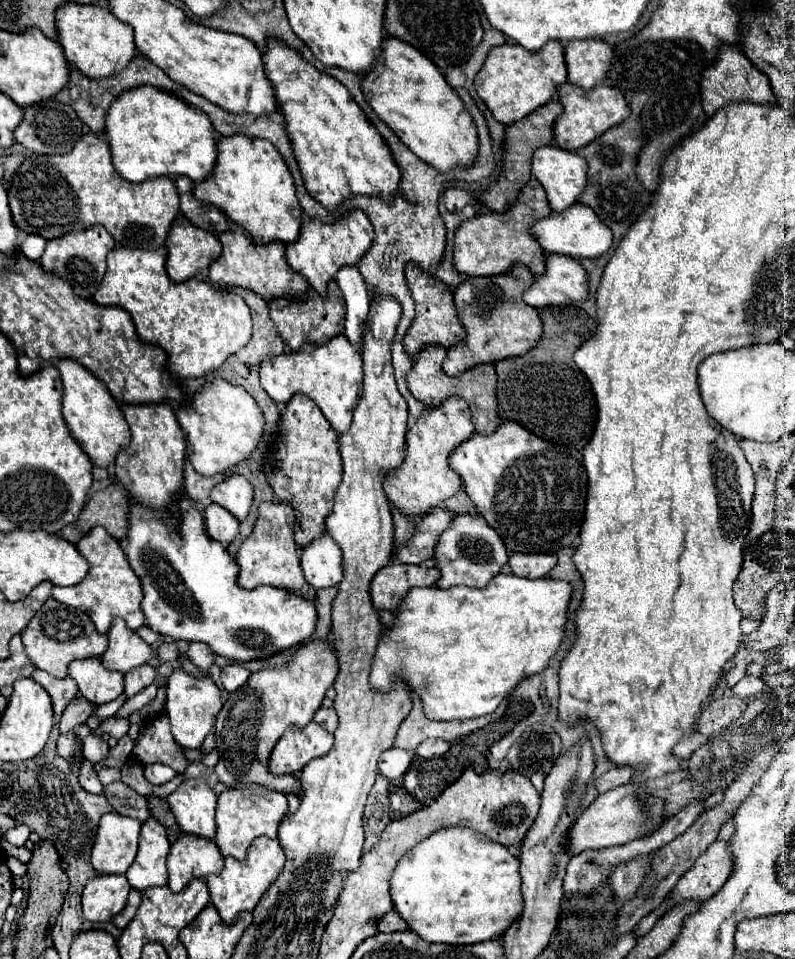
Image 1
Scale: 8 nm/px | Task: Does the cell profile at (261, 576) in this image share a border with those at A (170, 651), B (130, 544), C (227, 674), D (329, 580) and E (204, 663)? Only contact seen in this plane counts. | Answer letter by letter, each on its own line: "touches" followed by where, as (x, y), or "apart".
A: apart
B: touches (262, 585)
C: apart
D: touches (301, 568)
E: apart

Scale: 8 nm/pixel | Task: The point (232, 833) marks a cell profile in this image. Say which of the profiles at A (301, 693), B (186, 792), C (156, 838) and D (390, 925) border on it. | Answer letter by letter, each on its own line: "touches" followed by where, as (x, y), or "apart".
A: touches (259, 785)
B: touches (214, 818)
C: apart
D: apart

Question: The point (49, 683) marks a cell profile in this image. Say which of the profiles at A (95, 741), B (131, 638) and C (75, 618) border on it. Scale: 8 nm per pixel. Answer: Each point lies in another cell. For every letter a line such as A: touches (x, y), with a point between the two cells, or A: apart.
A: apart
B: apart
C: touches (51, 674)

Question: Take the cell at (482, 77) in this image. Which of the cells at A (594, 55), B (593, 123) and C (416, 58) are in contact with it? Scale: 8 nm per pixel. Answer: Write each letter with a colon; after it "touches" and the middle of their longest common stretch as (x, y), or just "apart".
A: touches (564, 63)
B: touches (557, 88)
C: apart

